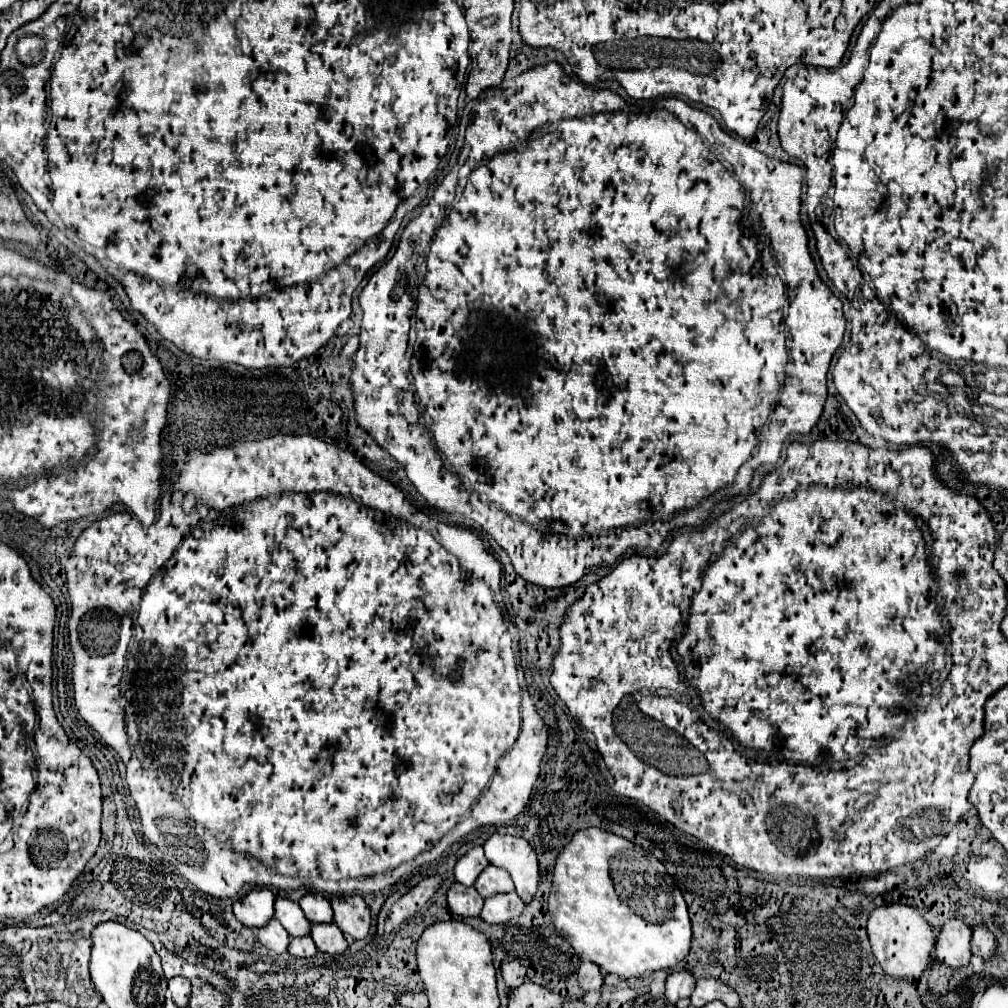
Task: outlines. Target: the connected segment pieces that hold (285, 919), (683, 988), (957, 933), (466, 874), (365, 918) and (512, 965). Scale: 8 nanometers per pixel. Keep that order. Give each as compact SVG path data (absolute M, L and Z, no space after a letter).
M277 896L275 898L275 918L283 924L283 928L289 932L289 936L307 936L311 922L305 918L303 910L297 902Z
M687 970L673 972L673 974L667 976L667 992L665 992L665 996L667 996L667 1000L671 1004L675 1004L681 998L689 998L693 988L695 988L695 978L693 978L691 972L687 972Z
M951 918L941 926L935 938L935 956L951 968L967 966L971 958L969 942L971 942L971 928L963 924L959 918Z
M471 848L467 854L463 854L455 864L455 880L465 886L473 886L479 874L481 866L489 866L489 860L483 854L483 848Z
M331 896L333 922L341 932L353 940L361 940L369 934L371 914L361 896Z
M519 960L503 962L501 964L501 976L509 988L517 988L525 980L525 966Z

